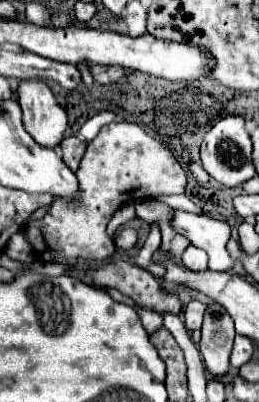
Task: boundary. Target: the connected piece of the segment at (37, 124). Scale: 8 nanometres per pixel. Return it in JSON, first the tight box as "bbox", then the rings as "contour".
{"bbox":[19,79,67,147],"contour":[[[39,79],[23,81],[19,85],[19,105],[29,135],[41,147],[59,147],[67,131],[67,113],[59,107],[47,83]]]}

